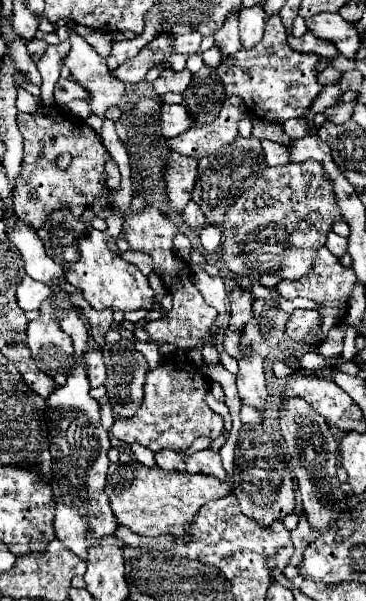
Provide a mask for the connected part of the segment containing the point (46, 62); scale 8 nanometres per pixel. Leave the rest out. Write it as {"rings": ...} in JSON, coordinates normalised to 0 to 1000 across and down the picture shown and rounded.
{"rings":[[[172,68],[172,72],[156,72],[156,75],[134,75],[128,85],[117,88],[117,95],[107,98],[101,115],[117,128],[117,138],[112,138],[117,175],[145,171],[145,145],[161,131],[161,118],[167,118],[167,108],[172,108],[183,85],[189,85],[189,68]]]}

